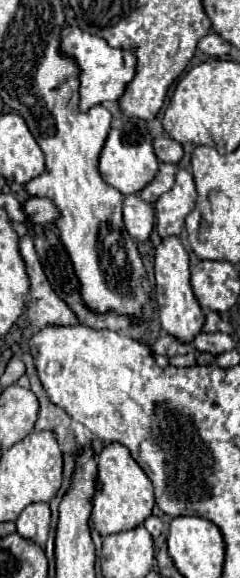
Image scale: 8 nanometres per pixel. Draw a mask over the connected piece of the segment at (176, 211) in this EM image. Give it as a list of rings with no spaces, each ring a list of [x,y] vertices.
[[[179,169],[175,175],[175,185],[159,197],[155,203],[157,209],[157,231],[161,237],[181,235],[185,217],[195,207],[197,191],[193,183],[193,175],[187,169]]]

